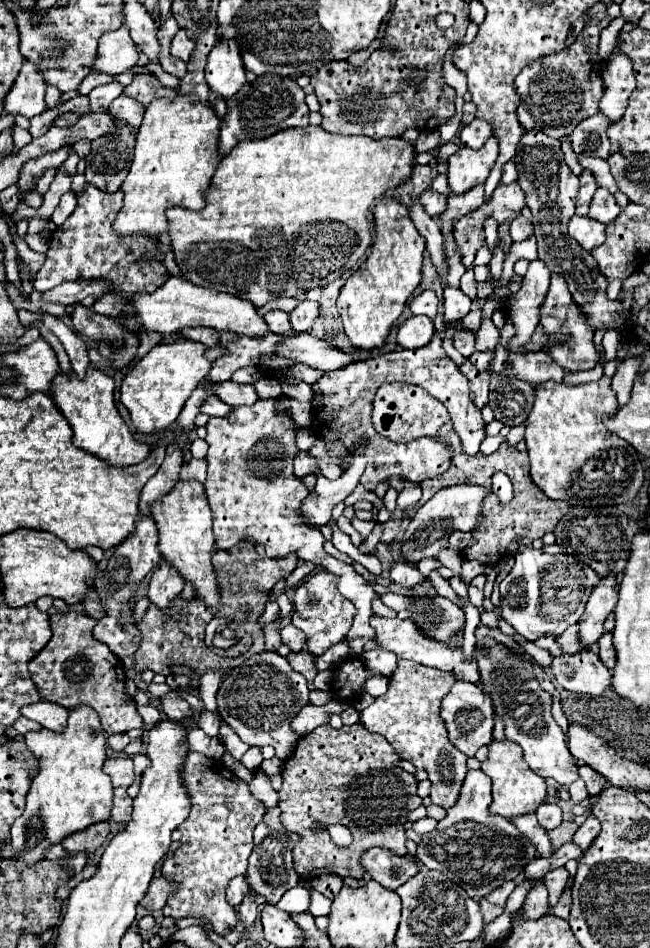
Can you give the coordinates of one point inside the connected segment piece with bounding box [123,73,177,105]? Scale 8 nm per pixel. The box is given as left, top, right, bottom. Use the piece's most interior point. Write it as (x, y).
(144, 88)

